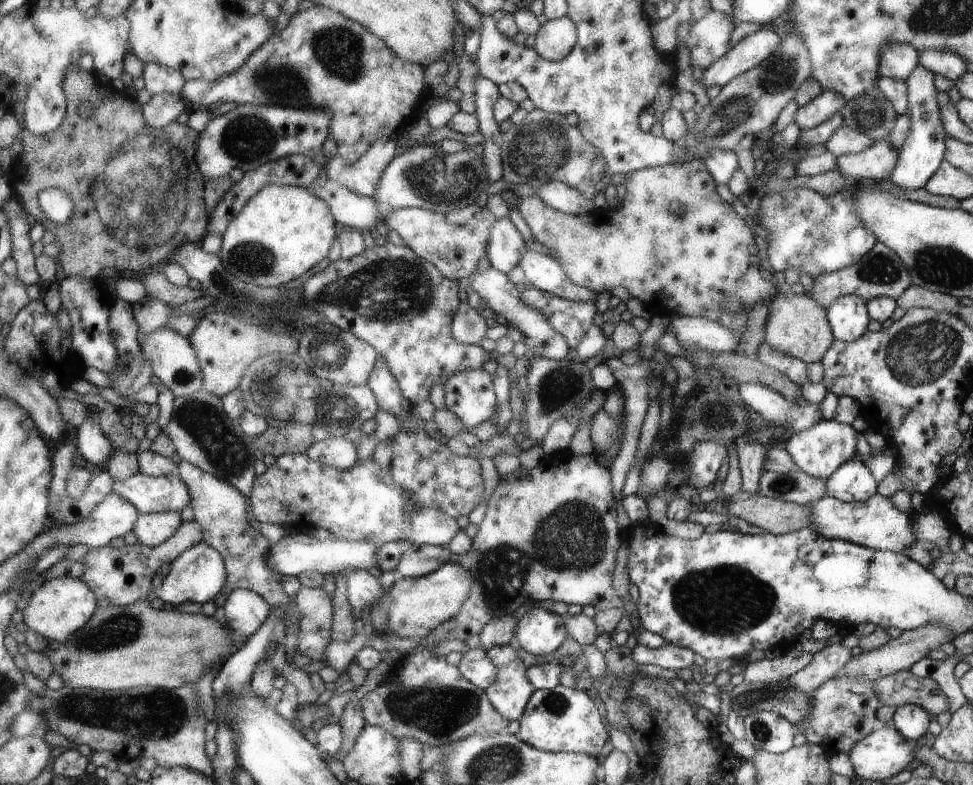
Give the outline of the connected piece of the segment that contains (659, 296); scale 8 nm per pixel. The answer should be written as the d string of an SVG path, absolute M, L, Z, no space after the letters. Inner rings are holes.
M692 159L691 163L676 163L674 165L666 166L655 166L645 169L640 169L638 171L632 171L627 176L627 181L625 182L625 197L623 198L623 205L619 209L616 208L612 210L611 220L608 220L608 214L606 218L595 218L592 213L585 215L571 215L568 213L560 212L558 209L552 208L547 205L540 197L520 197L516 195L514 191L504 191L501 194L502 200L507 202L508 206L512 205L513 209L524 218L526 224L530 227L531 233L535 240L538 240L540 244L544 244L556 252L559 263L562 265L567 275L570 277L572 282L577 285L582 286L582 288L588 288L597 294L609 295L612 288L616 286L622 286L626 288L631 296L638 298L643 305L651 308L653 313L656 312L666 312L669 310L676 315L686 315L687 317L704 317L708 320L717 322L722 326L725 326L728 331L737 337L743 337L743 334L747 331L747 322L749 321L749 313L753 311L757 306L768 305L777 294L776 288L772 282L764 280L762 274L760 274L760 266L758 266L758 248L756 248L756 242L754 242L754 236L750 232L750 228L746 226L746 222L734 212L734 208L730 206L730 203L726 204L716 188L714 188L714 182L712 182L712 175L706 172L706 167L700 159ZM673 201L682 202L684 204L684 211L681 216L675 216L670 209ZM731 297L737 297L741 301L741 307L739 313L731 313L729 310L725 309L725 300Z

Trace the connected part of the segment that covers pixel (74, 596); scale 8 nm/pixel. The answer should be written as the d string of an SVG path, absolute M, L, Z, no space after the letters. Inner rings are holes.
M58 577L45 580L30 598L23 609L23 621L30 630L34 630L47 641L62 644L80 631L98 610L98 601L94 590L82 579Z

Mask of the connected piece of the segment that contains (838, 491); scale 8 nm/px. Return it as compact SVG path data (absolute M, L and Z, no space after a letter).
M847 460L827 478L827 496L845 503L859 503L878 492L878 480L866 463Z

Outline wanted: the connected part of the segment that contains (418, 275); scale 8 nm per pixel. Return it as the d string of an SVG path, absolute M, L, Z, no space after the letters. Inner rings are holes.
M386 242L382 246L365 249L350 259L332 261L306 281L302 288L307 303L317 313L322 313L332 325L366 341L382 355L409 407L429 398L434 384L445 385L449 382L448 378L459 371L493 367L498 356L495 351L487 351L481 345L476 348L475 345L455 341L451 324L454 310L460 304L458 282L445 277L435 264L420 258L406 245Z

